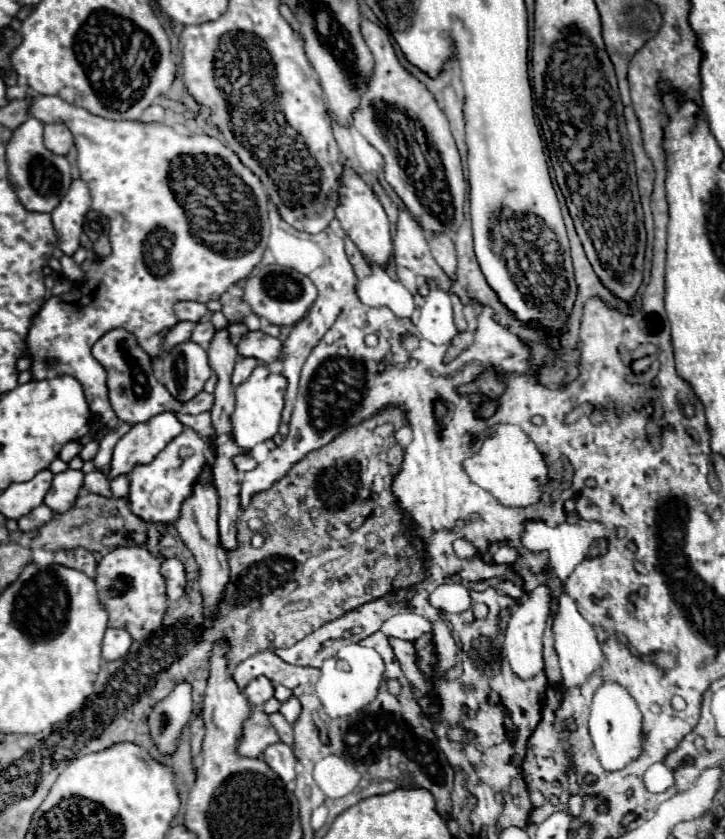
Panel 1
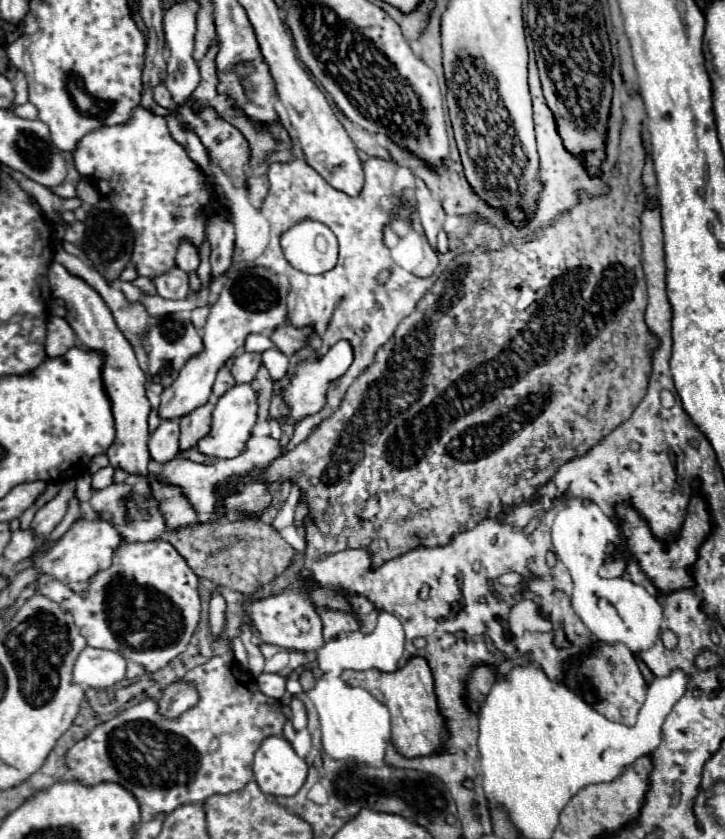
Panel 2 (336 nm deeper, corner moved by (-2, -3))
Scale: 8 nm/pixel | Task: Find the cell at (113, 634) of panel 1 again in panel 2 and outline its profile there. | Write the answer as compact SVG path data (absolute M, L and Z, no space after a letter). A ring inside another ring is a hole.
M85 647L73 667L73 683L81 687L107 689L123 681L125 677L125 659L107 649Z

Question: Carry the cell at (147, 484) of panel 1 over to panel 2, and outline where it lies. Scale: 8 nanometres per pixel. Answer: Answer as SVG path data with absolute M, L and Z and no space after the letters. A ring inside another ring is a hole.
M165 419L149 437L149 453L155 461L167 463L179 451L179 421Z

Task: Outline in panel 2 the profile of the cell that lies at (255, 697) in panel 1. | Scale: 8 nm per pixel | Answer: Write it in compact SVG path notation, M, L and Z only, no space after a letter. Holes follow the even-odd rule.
M261 673L257 677L257 685L259 689L267 695L267 697L273 697L273 699L281 699L281 695L285 693L285 677L277 675L277 673Z

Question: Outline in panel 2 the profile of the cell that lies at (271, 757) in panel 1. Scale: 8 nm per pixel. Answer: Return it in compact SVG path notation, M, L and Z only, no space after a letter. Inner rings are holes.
M267 737L255 753L253 775L255 775L255 781L263 793L275 795L275 797L281 797L281 795L289 797L289 795L295 795L303 787L305 777L307 777L307 763L293 751L293 747L289 745L287 739Z

